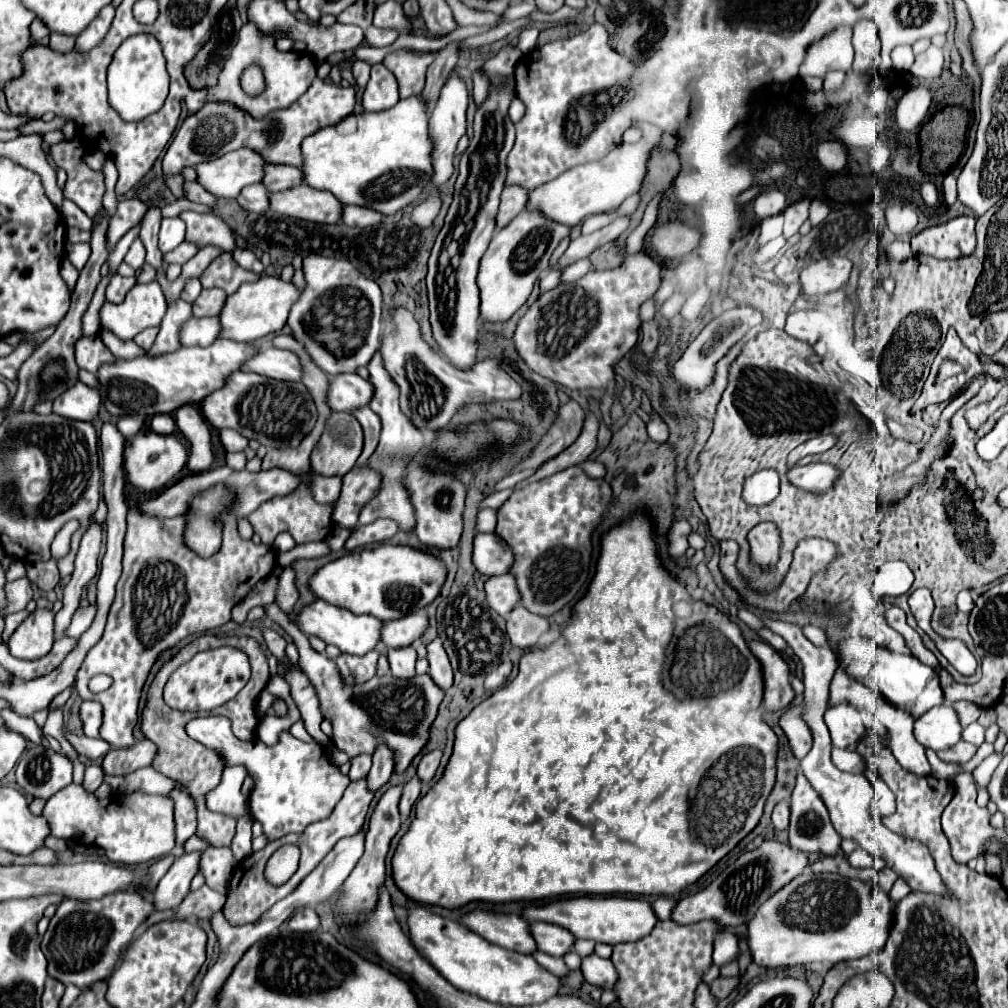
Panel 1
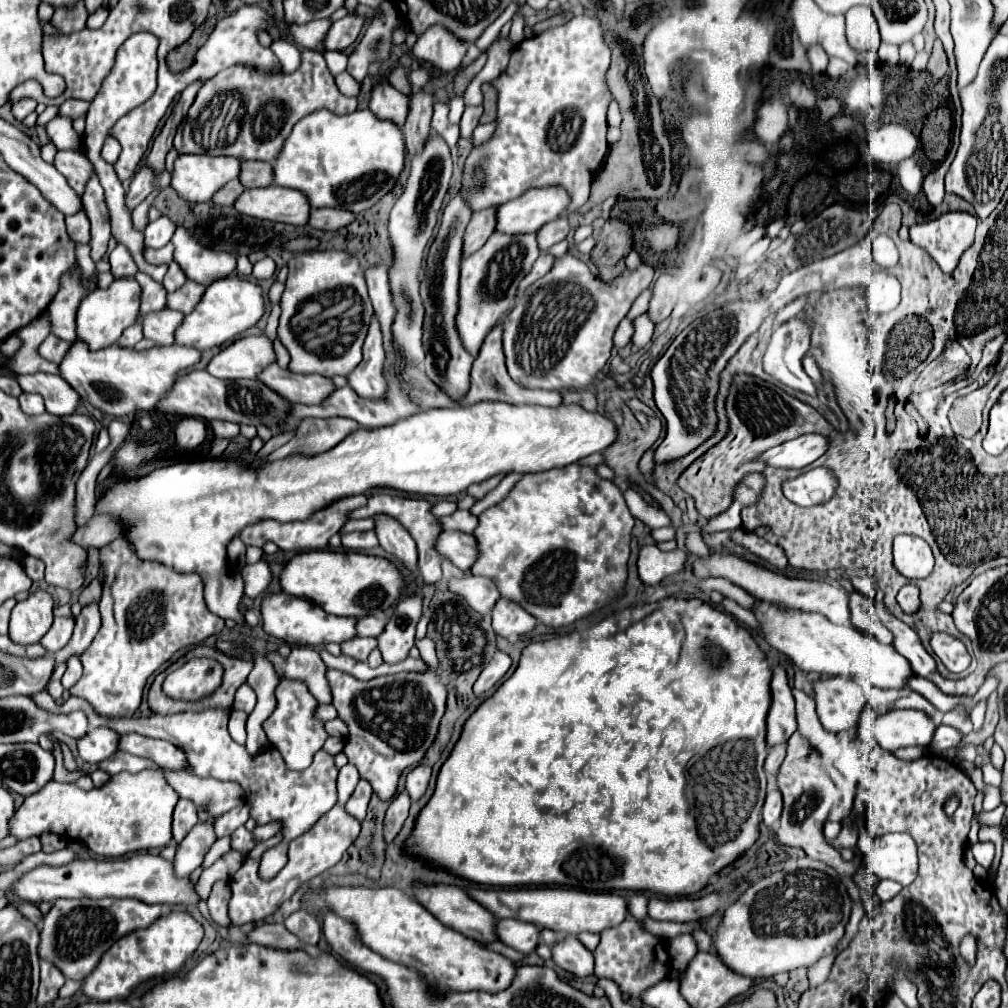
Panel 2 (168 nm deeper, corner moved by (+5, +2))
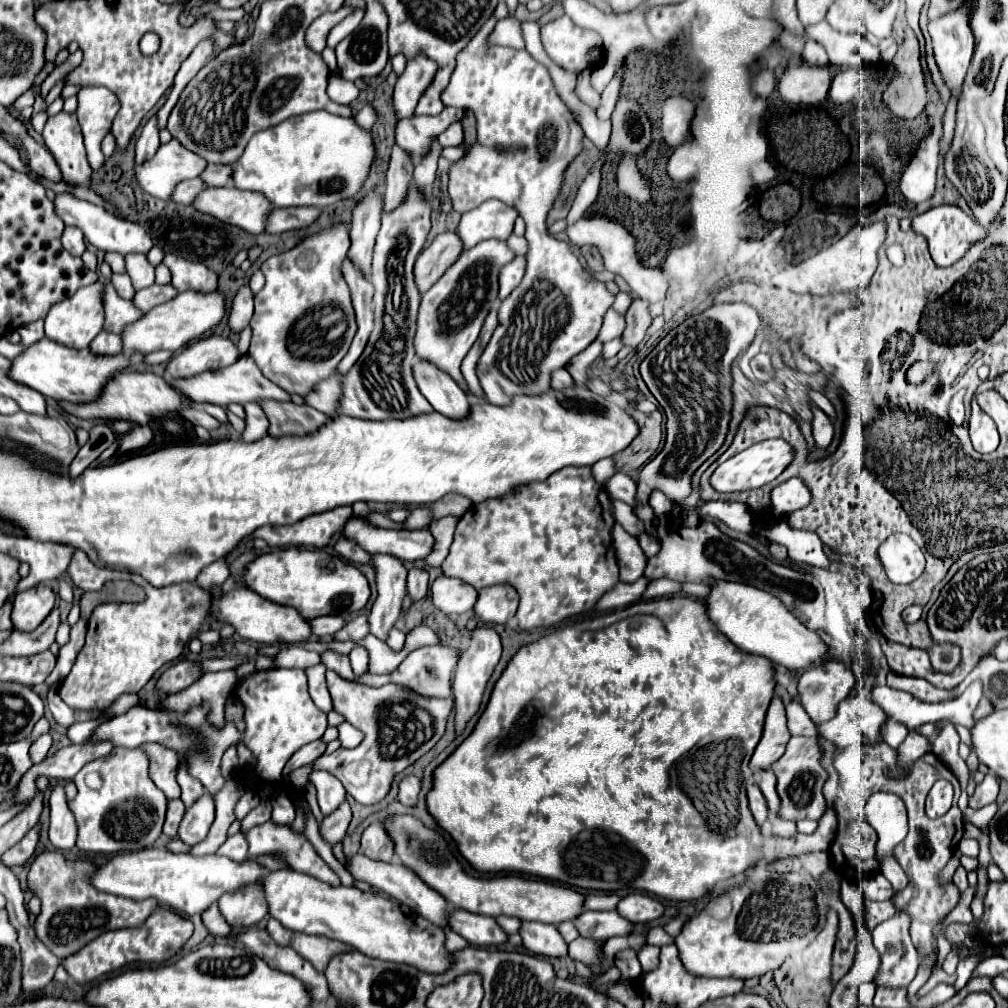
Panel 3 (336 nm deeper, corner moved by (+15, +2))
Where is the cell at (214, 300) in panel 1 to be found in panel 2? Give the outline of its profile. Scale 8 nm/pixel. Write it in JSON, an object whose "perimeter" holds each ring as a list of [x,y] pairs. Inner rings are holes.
{"perimeter":[[[186,281],[186,285],[182,285],[182,289],[168,293],[168,307],[188,315],[200,303],[204,291],[206,291],[204,285],[200,285],[196,281]]]}

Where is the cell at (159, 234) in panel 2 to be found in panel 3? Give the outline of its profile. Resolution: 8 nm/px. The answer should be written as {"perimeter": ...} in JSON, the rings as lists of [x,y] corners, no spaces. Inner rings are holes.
{"perimeter":[[[68,193],[56,195],[54,205],[56,205],[58,217],[66,225],[78,227],[84,233],[84,237],[88,239],[88,243],[94,245],[96,249],[104,251],[104,253],[114,251],[114,253],[120,253],[120,255],[130,255],[130,253],[148,253],[152,249],[152,239],[148,237],[148,231],[142,225],[118,219],[118,217],[114,217],[112,213],[108,213],[106,209],[102,209],[98,205],[92,205],[88,201],[80,201],[80,199],[76,199]]]}

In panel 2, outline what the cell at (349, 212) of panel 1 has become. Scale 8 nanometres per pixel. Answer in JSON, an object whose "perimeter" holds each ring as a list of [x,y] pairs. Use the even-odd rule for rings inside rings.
{"perimeter":[[[312,209],[310,215],[310,225],[314,229],[336,231],[350,225],[352,221],[356,221],[356,215],[346,209]]]}

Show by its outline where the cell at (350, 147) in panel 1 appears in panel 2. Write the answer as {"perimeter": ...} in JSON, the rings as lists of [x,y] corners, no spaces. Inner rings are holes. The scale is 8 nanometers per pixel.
{"perimeter":[[[326,109],[294,125],[282,153],[274,161],[274,183],[302,191],[312,209],[338,207],[364,213],[390,193],[406,163],[402,129],[394,121],[378,119],[370,109],[350,115],[332,115]]]}

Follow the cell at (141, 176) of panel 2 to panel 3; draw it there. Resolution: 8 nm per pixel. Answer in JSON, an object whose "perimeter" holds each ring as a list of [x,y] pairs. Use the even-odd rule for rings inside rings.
{"perimeter":[[[152,115],[146,121],[146,125],[144,125],[144,129],[142,129],[142,133],[140,133],[138,141],[136,141],[136,161],[144,161],[144,159],[152,157],[158,147],[160,147],[158,121],[156,121],[156,115]]]}

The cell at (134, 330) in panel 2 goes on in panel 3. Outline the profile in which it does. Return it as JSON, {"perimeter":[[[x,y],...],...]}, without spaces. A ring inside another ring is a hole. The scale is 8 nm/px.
{"perimeter":[[[100,333],[94,337],[88,347],[94,355],[118,355],[120,353],[120,337],[116,333]]]}

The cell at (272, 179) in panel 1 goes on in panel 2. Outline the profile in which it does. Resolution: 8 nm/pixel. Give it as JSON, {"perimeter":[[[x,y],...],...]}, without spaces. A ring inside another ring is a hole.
{"perimeter":[[[242,161],[240,181],[248,189],[250,187],[268,187],[274,183],[274,169],[270,163],[264,163],[264,161]]]}

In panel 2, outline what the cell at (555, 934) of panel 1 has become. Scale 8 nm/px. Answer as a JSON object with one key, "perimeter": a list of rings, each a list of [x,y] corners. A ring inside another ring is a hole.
{"perimeter":[[[500,919],[498,921],[498,939],[506,943],[508,947],[522,951],[522,953],[532,953],[536,951],[536,945],[540,943],[540,927],[524,921],[514,921],[514,919]]]}

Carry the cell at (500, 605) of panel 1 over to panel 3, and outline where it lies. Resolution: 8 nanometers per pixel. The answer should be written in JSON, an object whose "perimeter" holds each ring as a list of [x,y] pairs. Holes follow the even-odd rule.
{"perimeter":[[[440,575],[432,583],[432,603],[442,613],[470,613],[476,603],[478,591],[464,581]]]}

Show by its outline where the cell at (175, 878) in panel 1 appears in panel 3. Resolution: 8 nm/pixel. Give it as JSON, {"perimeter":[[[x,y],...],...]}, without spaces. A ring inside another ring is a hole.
{"perimeter":[[[204,793],[194,801],[190,809],[186,809],[178,837],[188,845],[196,845],[208,835],[212,821],[214,821],[214,799],[210,793]]]}

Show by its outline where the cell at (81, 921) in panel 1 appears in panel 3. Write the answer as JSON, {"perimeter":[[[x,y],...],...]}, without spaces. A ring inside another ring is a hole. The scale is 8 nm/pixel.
{"perimeter":[[[44,849],[30,865],[28,887],[32,895],[42,901],[42,913],[36,917],[36,937],[58,957],[68,957],[76,949],[88,945],[98,933],[106,933],[120,927],[140,925],[156,907],[156,899],[134,901],[128,897],[108,895],[98,891],[88,879],[96,873],[98,865],[92,861],[68,861],[58,849]]]}

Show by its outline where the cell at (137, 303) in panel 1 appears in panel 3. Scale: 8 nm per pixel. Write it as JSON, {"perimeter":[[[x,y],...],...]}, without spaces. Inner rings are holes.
{"perimeter":[[[94,283],[94,285],[88,285],[80,291],[76,291],[74,297],[52,305],[48,309],[46,317],[44,317],[46,337],[60,343],[60,345],[66,345],[66,347],[86,349],[90,345],[90,341],[100,333],[102,323],[104,323],[104,309],[102,309],[102,301],[100,301],[100,289],[102,289],[102,283]]]}

